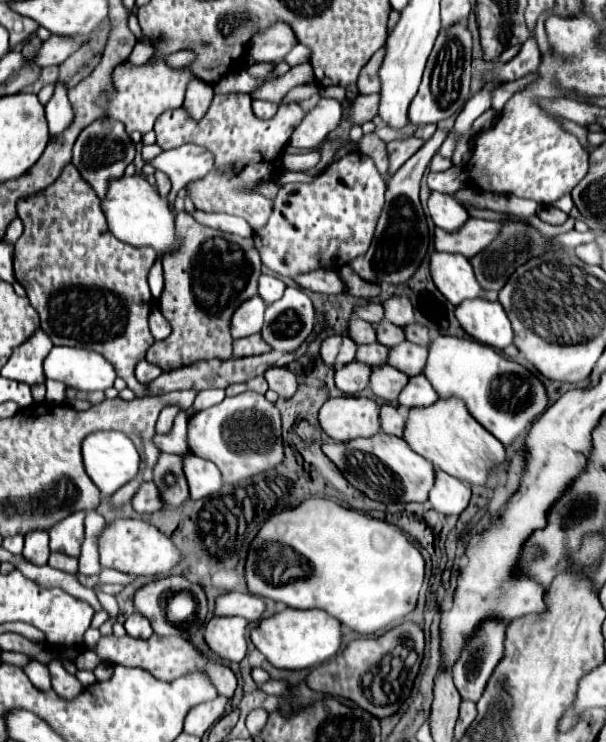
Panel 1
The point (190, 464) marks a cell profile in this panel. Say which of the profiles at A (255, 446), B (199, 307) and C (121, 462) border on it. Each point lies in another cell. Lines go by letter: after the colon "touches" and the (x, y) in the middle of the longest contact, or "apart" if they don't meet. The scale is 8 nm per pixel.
A: touches (212, 463)
B: apart
C: apart

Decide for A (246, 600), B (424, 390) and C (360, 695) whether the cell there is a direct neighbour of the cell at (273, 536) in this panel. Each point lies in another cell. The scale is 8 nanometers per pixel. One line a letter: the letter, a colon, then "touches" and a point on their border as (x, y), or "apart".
A: touches (257, 595)
B: apart
C: touches (367, 636)

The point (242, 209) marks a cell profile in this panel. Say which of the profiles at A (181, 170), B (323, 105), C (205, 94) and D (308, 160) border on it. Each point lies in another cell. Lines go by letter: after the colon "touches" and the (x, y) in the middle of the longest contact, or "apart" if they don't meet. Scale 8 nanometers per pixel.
A: touches (202, 147)
B: touches (295, 127)
C: touches (203, 115)
D: touches (281, 160)

